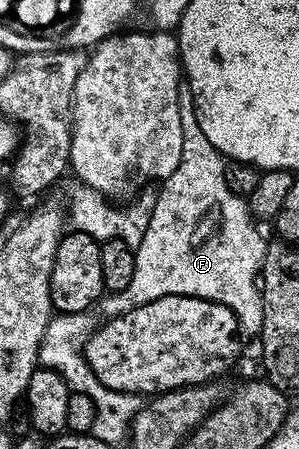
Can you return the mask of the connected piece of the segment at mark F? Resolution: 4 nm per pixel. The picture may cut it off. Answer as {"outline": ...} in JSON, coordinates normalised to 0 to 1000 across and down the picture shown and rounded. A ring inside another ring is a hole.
{"outline":[[[609,216],[595,223],[595,241],[602,243],[602,269],[609,272],[609,339],[602,341],[602,367],[569,390],[552,392],[542,416],[542,428],[532,430],[528,443],[512,445],[515,463],[508,465],[508,483],[495,492],[495,517],[482,519],[482,535],[468,541],[462,552],[452,552],[448,570],[455,572],[455,599],[441,608],[441,628],[415,644],[365,650],[351,655],[331,673],[328,688],[348,697],[351,708],[381,708],[408,702],[415,695],[435,695],[441,688],[468,679],[505,675],[528,668],[542,659],[615,657],[652,659],[662,666],[716,668],[726,675],[742,675],[783,693],[793,704],[799,726],[813,739],[866,744],[876,735],[880,719],[880,661],[870,633],[870,606],[876,601],[876,584],[890,570],[890,555],[896,548],[896,532],[886,532],[870,517],[849,508],[853,490],[843,486],[833,463],[826,461],[826,445],[806,434],[783,434],[783,425],[769,419],[769,408],[756,401],[756,372],[749,350],[709,323],[709,314],[696,314],[696,305],[682,305],[682,296],[662,276],[662,263],[649,249],[649,227],[632,216]]]}

